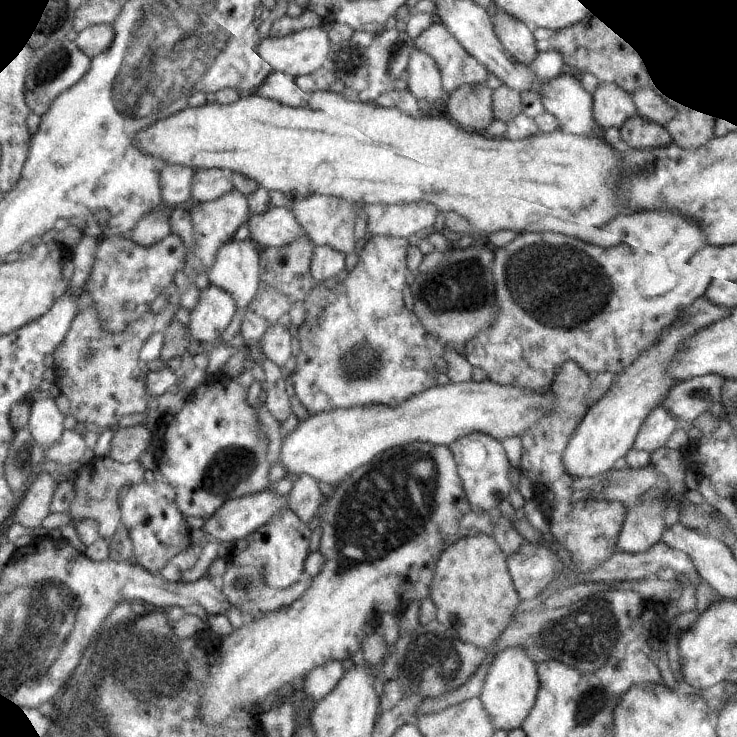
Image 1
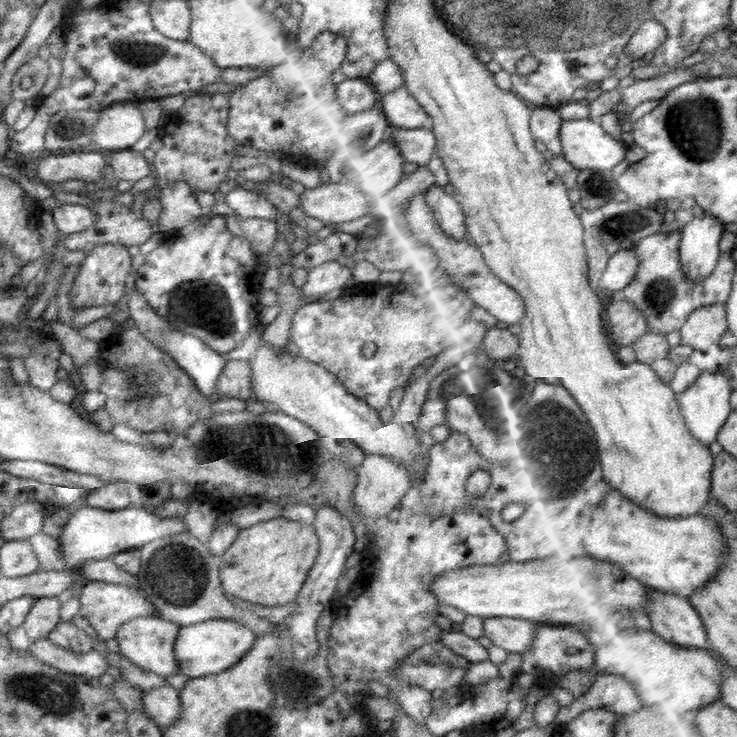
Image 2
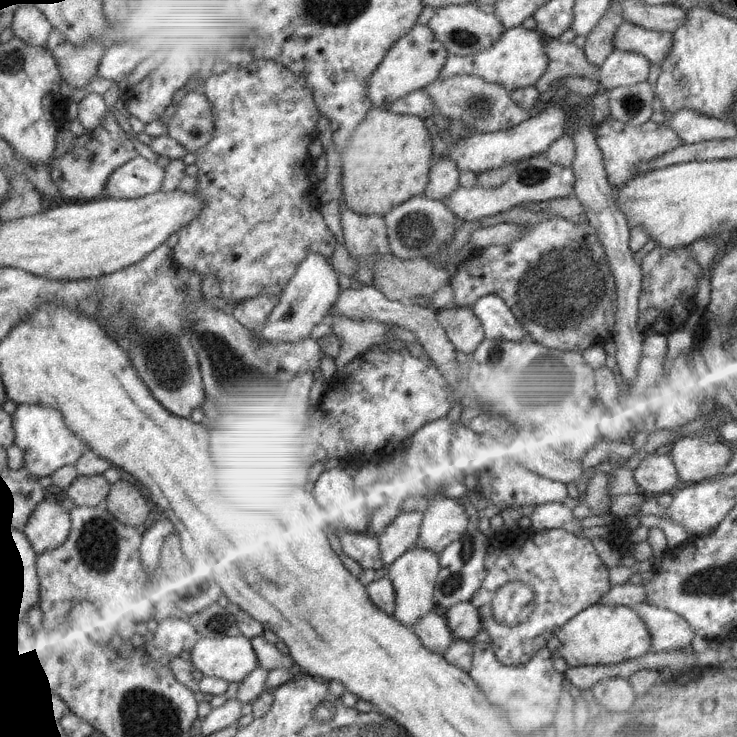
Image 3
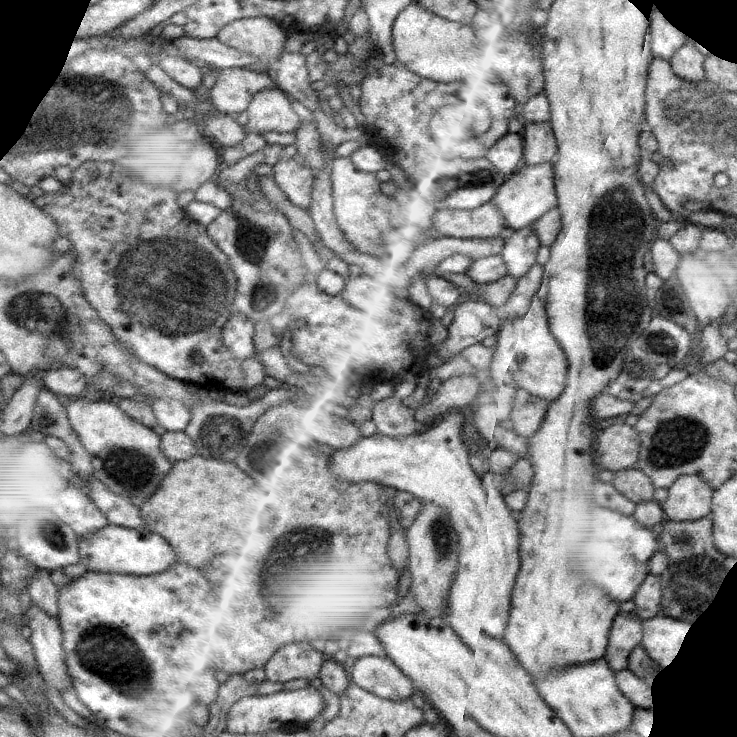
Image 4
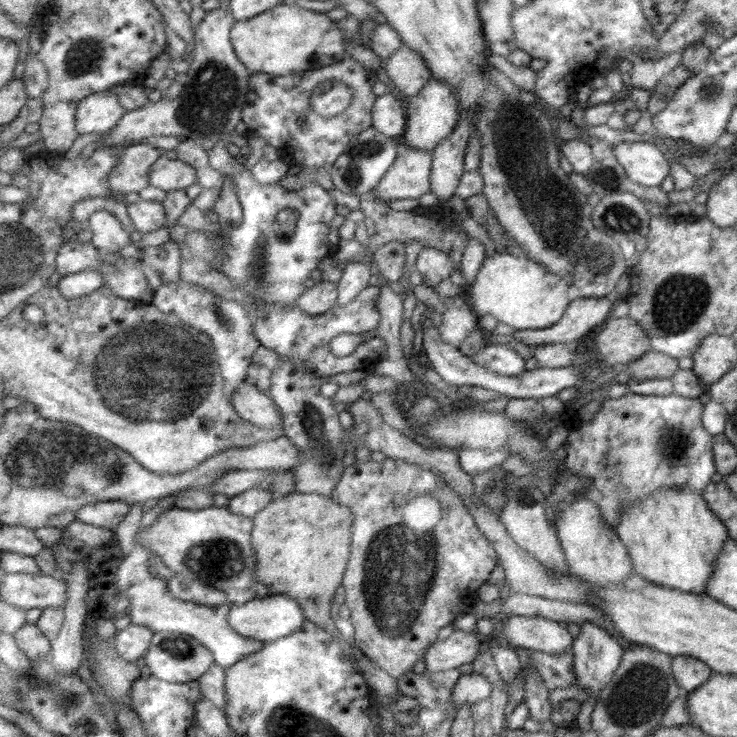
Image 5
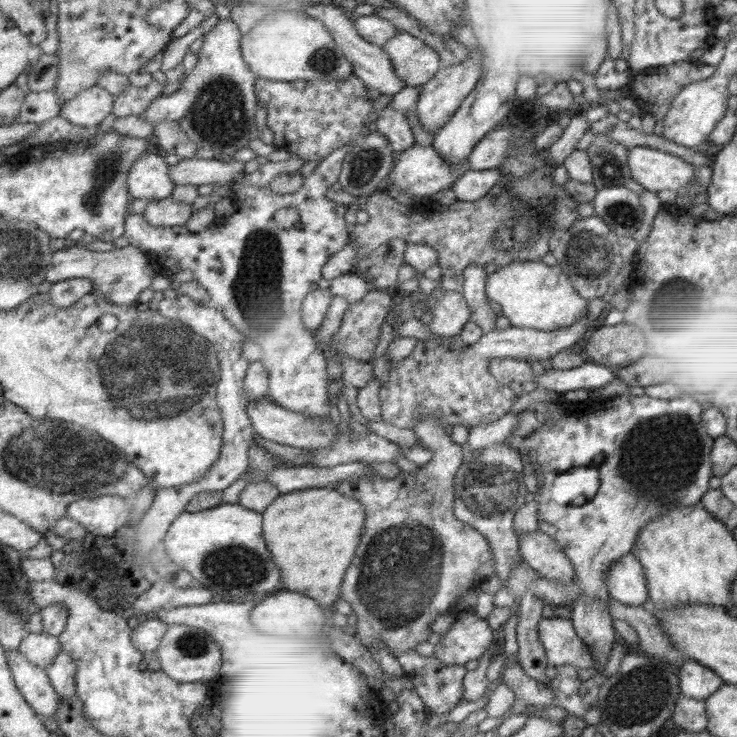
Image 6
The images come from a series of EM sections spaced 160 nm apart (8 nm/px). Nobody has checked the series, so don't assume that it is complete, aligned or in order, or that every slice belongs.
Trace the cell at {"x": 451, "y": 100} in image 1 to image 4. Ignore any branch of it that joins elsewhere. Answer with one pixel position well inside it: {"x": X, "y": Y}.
{"x": 618, "y": 446}

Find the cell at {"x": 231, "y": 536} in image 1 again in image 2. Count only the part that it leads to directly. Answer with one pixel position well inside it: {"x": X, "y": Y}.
{"x": 204, "y": 365}

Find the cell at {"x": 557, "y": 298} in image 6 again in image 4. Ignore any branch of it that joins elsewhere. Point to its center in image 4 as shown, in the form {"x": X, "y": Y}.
{"x": 525, "y": 349}

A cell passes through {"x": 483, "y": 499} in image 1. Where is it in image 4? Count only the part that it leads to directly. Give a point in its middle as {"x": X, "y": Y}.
{"x": 433, "y": 467}

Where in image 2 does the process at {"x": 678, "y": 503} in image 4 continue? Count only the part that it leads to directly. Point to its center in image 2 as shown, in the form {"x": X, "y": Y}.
{"x": 702, "y": 330}

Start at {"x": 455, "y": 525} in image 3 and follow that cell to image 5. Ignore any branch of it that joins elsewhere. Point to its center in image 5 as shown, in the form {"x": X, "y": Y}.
{"x": 409, "y": 178}

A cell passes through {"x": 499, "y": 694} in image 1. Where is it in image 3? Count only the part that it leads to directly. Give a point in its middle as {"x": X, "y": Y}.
{"x": 414, "y": 62}

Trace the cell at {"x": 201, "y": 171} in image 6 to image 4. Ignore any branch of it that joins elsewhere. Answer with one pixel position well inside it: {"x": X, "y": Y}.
{"x": 270, "y": 111}

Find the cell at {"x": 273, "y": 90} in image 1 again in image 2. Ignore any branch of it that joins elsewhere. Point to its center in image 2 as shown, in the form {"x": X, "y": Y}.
{"x": 544, "y": 122}

